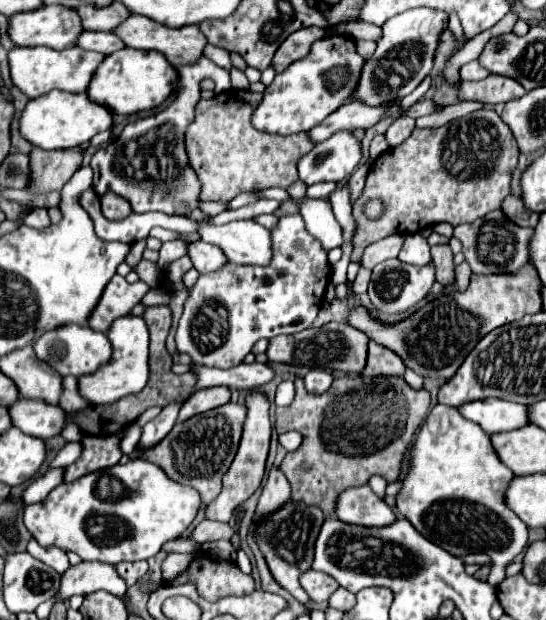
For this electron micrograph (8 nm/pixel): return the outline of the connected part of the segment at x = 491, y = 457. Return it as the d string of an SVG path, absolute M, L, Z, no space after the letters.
M437 404L425 418L425 424L421 426L421 432L413 444L411 466L405 474L403 490L397 494L397 508L417 528L417 532L453 556L461 558L471 552L489 554L493 560L489 584L497 588L505 578L507 564L513 562L527 546L527 526L511 512L511 508L507 510L507 502L503 502L503 492L513 478L515 474L499 460L495 448L491 448L491 436L483 432L483 428L465 420L455 408Z

